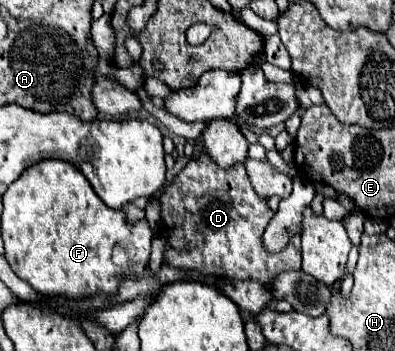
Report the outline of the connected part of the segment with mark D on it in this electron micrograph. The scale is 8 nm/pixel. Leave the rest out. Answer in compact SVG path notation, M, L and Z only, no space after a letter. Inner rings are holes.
M202 153L200 157L190 159L160 197L162 225L158 233L166 237L164 261L172 267L196 269L206 275L254 279L268 285L272 277L282 271L300 269L300 237L294 237L290 247L280 253L270 254L262 249L260 237L272 215L266 201L254 193L244 165L220 169Z

